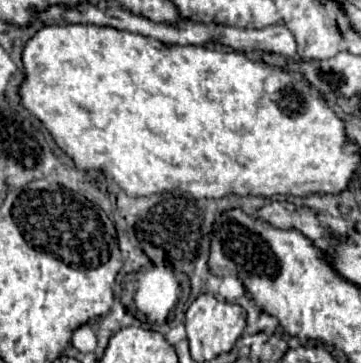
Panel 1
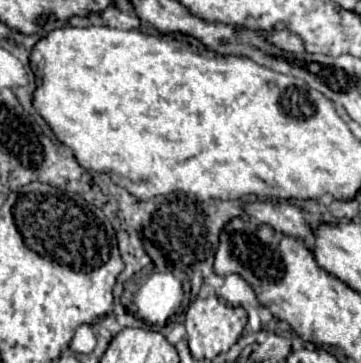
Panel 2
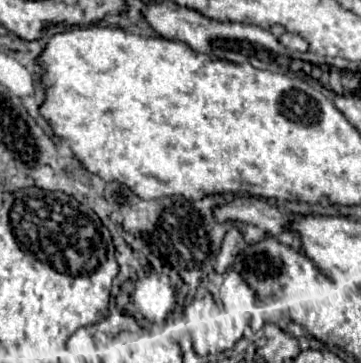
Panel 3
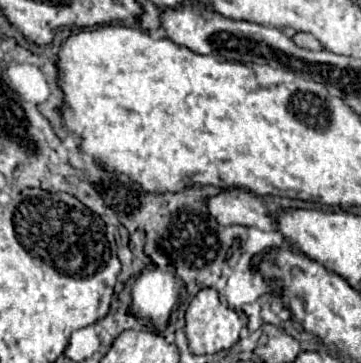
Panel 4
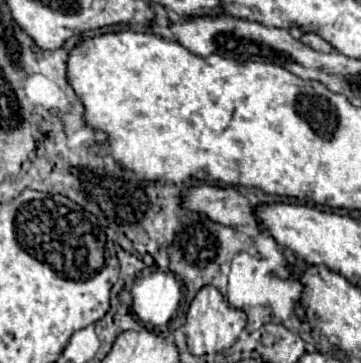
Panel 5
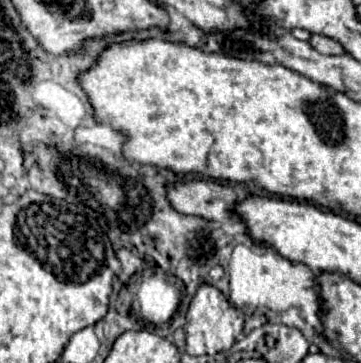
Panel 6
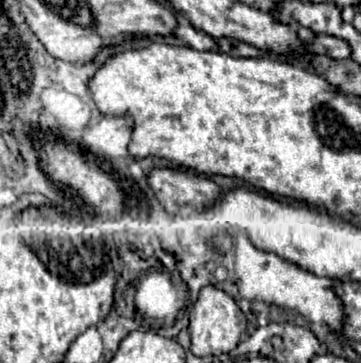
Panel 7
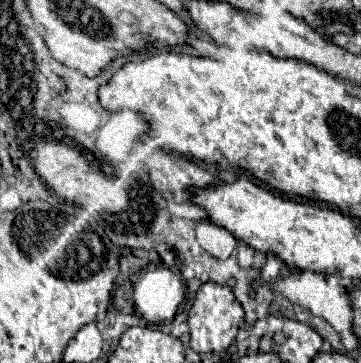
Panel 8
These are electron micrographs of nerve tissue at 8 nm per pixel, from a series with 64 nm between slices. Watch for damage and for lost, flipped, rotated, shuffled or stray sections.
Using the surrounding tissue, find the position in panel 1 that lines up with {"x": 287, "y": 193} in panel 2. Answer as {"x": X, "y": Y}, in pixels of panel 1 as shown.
{"x": 287, "y": 193}

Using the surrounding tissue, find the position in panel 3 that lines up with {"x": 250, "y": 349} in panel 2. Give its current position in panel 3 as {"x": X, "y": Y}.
{"x": 254, "y": 348}

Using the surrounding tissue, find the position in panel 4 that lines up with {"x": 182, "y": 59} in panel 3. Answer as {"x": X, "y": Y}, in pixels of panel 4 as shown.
{"x": 186, "y": 58}

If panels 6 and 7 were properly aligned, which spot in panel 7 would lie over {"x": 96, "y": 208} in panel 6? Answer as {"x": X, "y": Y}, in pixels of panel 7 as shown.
{"x": 91, "y": 209}

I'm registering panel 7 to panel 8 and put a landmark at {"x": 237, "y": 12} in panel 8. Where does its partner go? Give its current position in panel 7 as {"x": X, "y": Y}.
{"x": 236, "y": 8}

